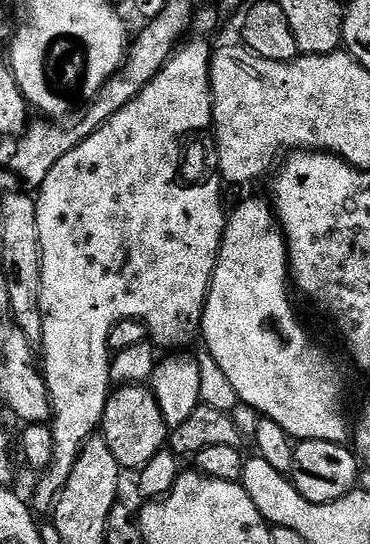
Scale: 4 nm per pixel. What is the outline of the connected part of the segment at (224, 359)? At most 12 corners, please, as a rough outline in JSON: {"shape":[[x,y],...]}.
{"shape":[[267,200],[227,214],[202,345],[297,442],[350,437]]}

